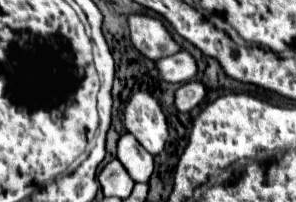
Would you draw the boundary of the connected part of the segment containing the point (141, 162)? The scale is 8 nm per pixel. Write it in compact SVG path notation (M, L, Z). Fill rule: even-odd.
M126 132L120 136L116 158L122 162L122 166L128 170L134 182L150 180L154 170L154 160L150 154L146 154L146 150L142 150L142 146L138 146L138 142L134 142L132 134Z

